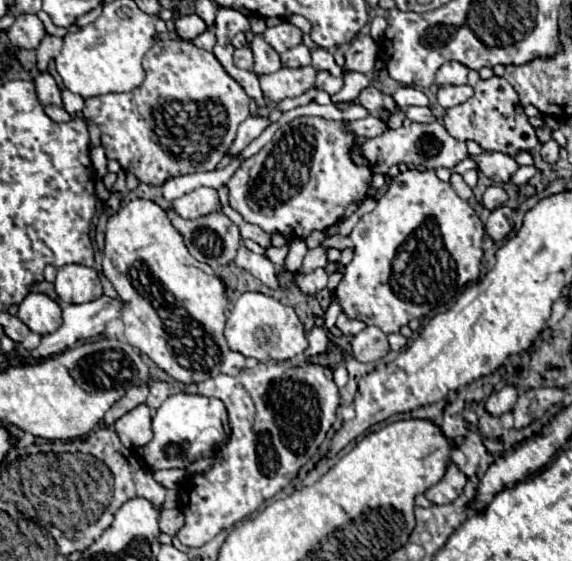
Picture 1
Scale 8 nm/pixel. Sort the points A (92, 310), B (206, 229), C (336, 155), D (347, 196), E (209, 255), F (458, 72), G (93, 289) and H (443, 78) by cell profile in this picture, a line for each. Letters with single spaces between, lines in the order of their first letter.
A
B E
C D
F H
G

